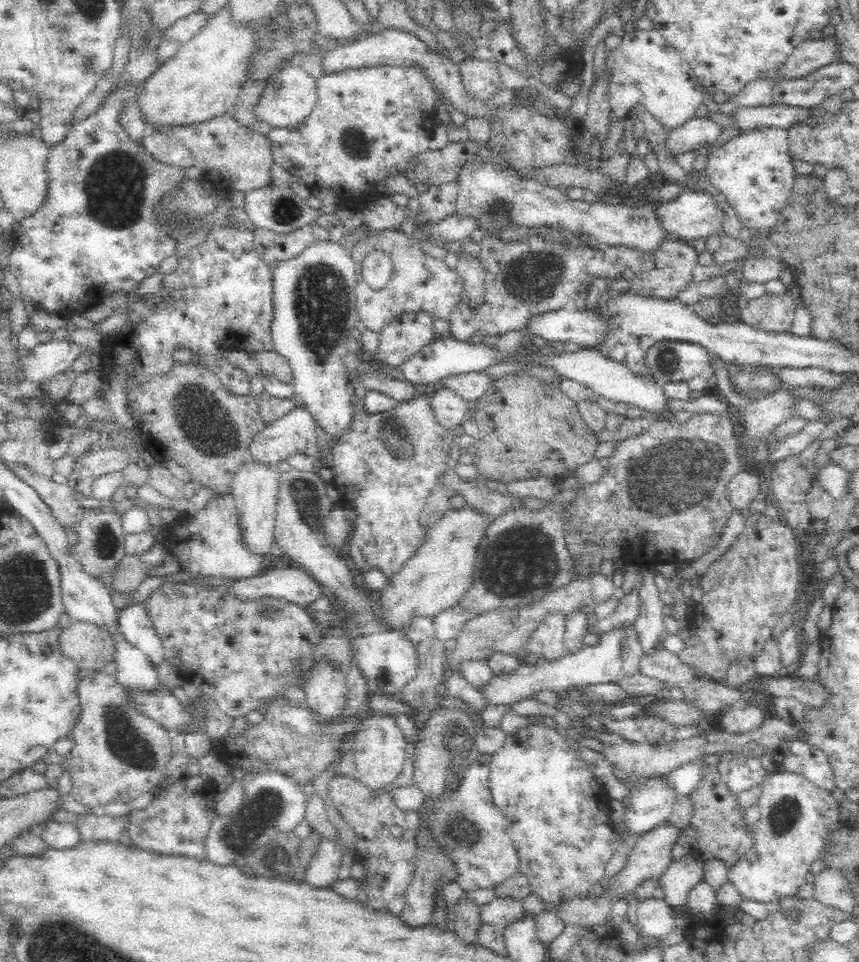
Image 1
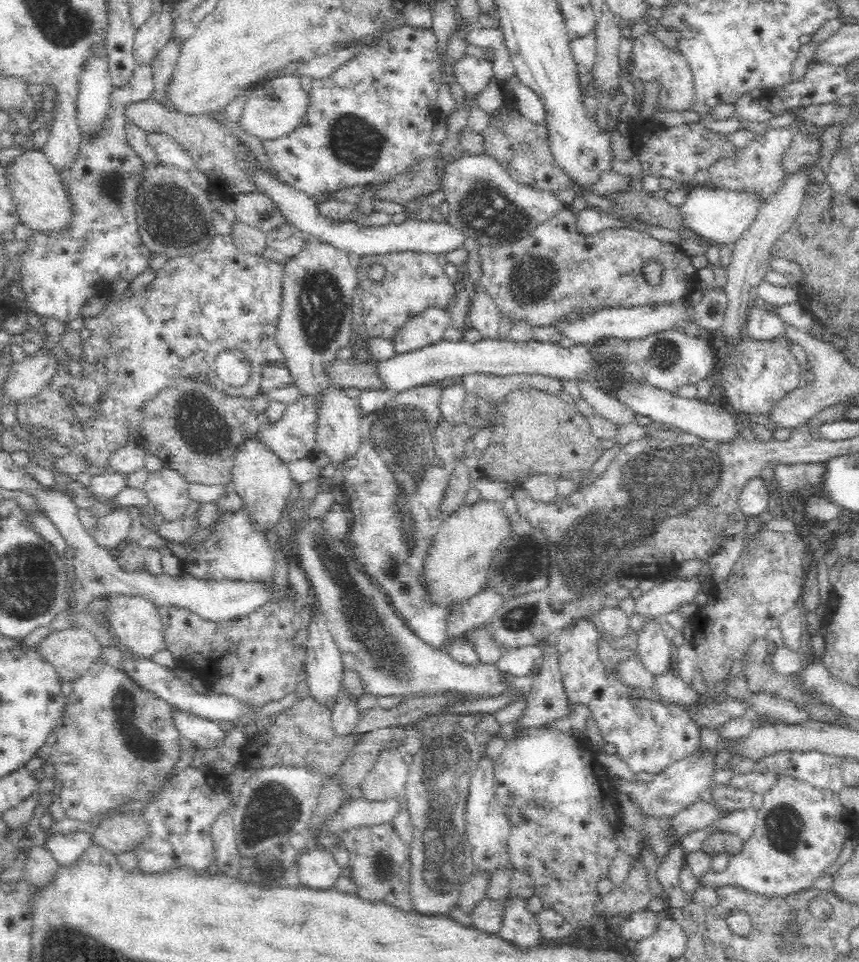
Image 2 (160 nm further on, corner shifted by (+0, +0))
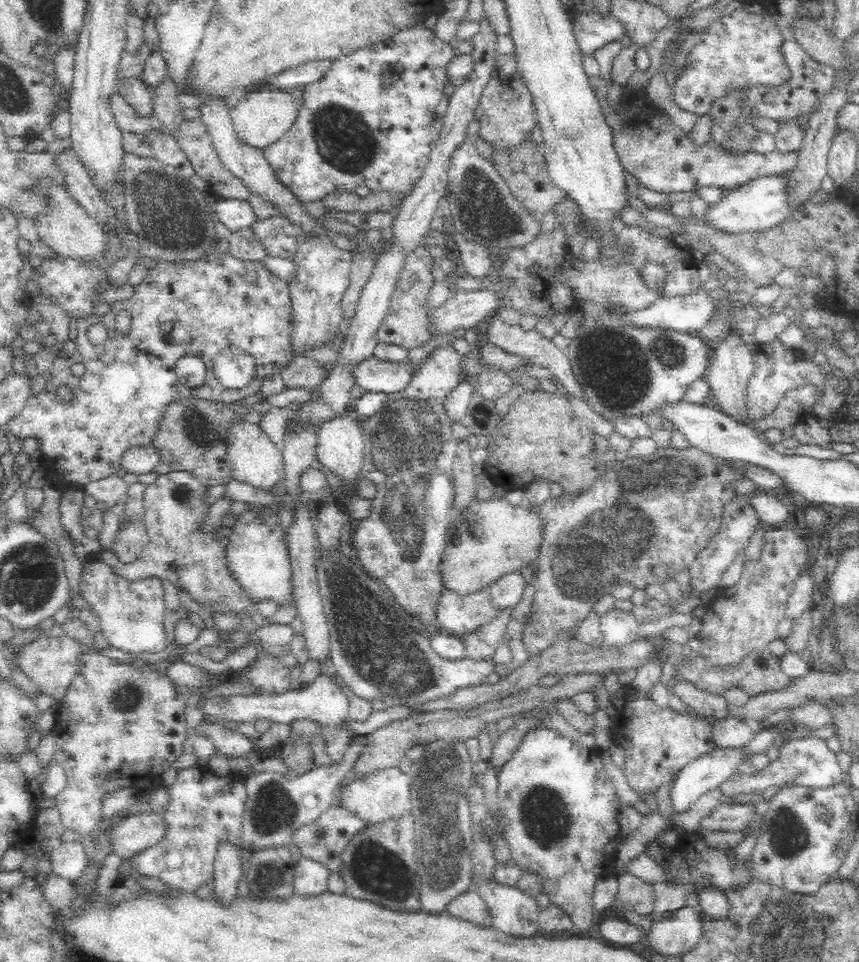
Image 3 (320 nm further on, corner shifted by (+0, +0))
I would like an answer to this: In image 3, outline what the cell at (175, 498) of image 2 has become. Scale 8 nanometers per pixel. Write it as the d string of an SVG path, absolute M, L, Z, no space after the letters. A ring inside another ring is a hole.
M171 470L166 474L157 474L154 483L145 485L143 501L146 509L145 530L149 534L148 546L138 561L122 564L113 550L101 550L96 555L107 564L114 574L129 581L139 581L158 577L168 579L174 585L189 592L197 600L216 600L218 596L227 596L225 610L243 611L246 608L246 592L236 581L228 578L224 561L221 560L221 547L224 539L216 541L212 534L198 532L200 522L208 511L208 505L202 501L207 489L188 471Z

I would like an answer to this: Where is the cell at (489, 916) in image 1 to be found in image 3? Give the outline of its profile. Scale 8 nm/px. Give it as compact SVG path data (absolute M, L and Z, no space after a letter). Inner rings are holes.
M469 890L463 894L458 894L446 906L446 913L459 920L472 922L477 927L492 927L494 920L492 912L488 909L488 903L478 891Z

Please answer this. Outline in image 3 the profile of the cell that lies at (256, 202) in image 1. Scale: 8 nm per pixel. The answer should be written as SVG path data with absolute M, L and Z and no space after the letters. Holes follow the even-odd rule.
M223 198L215 204L214 210L216 210L214 218L229 230L253 227L261 221L248 199Z

